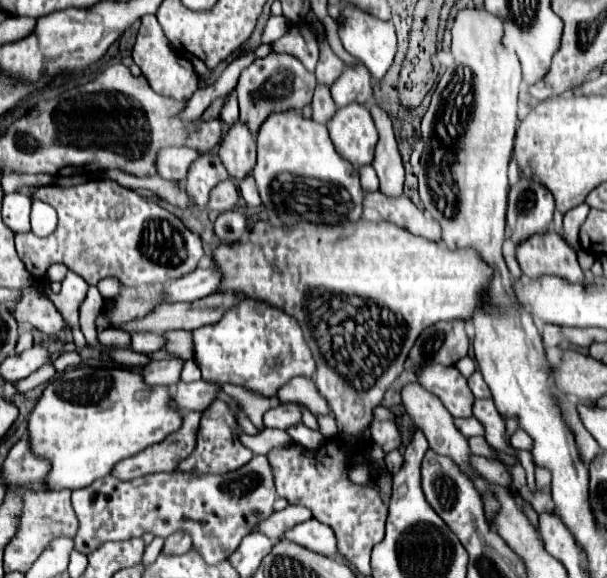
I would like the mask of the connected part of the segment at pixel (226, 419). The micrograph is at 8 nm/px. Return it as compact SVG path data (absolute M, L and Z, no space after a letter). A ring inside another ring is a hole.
M218 399L214 407L208 407L204 411L202 429L198 431L198 447L194 449L194 455L190 455L190 459L184 459L180 463L180 469L190 473L226 473L242 467L252 457L254 453L240 443L240 425L236 421L234 411L230 409L228 403Z

